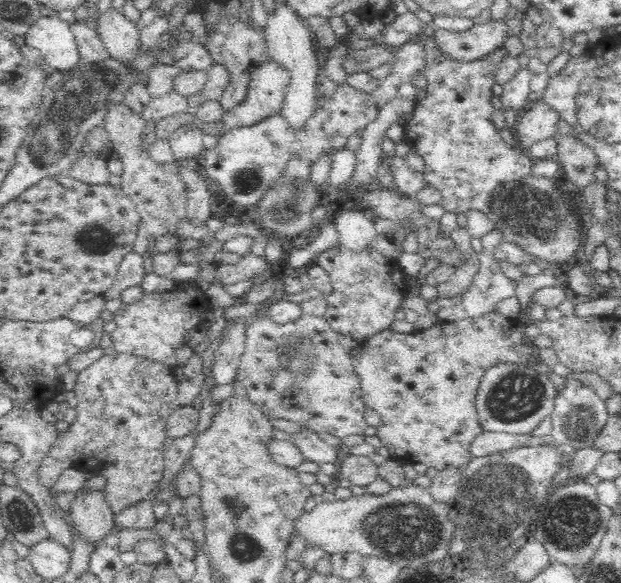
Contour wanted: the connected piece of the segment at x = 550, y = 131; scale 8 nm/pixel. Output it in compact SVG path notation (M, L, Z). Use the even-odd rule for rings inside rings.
M541 100L537 104L530 105L522 112L521 120L513 126L515 147L519 152L529 151L535 142L551 139L557 134L557 122L559 114Z

